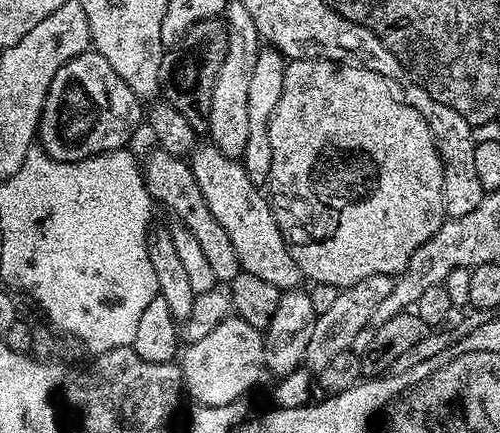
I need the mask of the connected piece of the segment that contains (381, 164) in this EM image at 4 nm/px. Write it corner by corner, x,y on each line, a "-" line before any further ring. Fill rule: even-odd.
306,57
286,62
283,97
279,97
279,105
275,105
275,113
271,113
269,136
271,137
271,173
267,184
267,191
270,191
267,198
281,230
281,236
289,246
291,257
295,257
295,265
299,265
302,276
310,284
335,285
338,289
342,289
354,286
364,278
375,277
376,274
396,277
405,270
415,249
419,249
419,245
435,237
435,233
439,233
439,229
445,224
447,218
443,197
445,167
441,163
441,155
437,152
437,143
433,139
431,129
425,118
414,107
410,107
408,103
398,98
394,84
379,73
371,73
371,69
358,67
355,63
342,63
324,57

